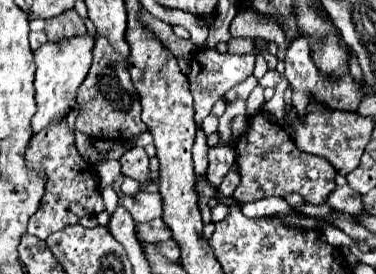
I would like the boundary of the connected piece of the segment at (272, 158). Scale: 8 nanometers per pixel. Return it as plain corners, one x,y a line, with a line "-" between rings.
265,111
249,117
247,131
243,133
243,137
237,139
235,145
235,161
239,165
241,185
235,189
233,199
241,203
257,201
271,195
283,197
287,193
299,193
307,203
319,205
335,189
333,165
323,157
299,151
283,125
269,121

